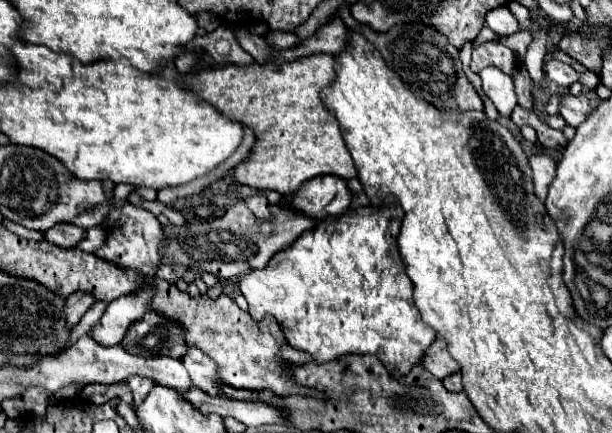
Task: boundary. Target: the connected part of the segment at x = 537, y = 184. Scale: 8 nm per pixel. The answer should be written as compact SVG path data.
M534 154L528 158L534 180L534 194L540 202L546 200L546 192L556 174L556 158L550 154Z

